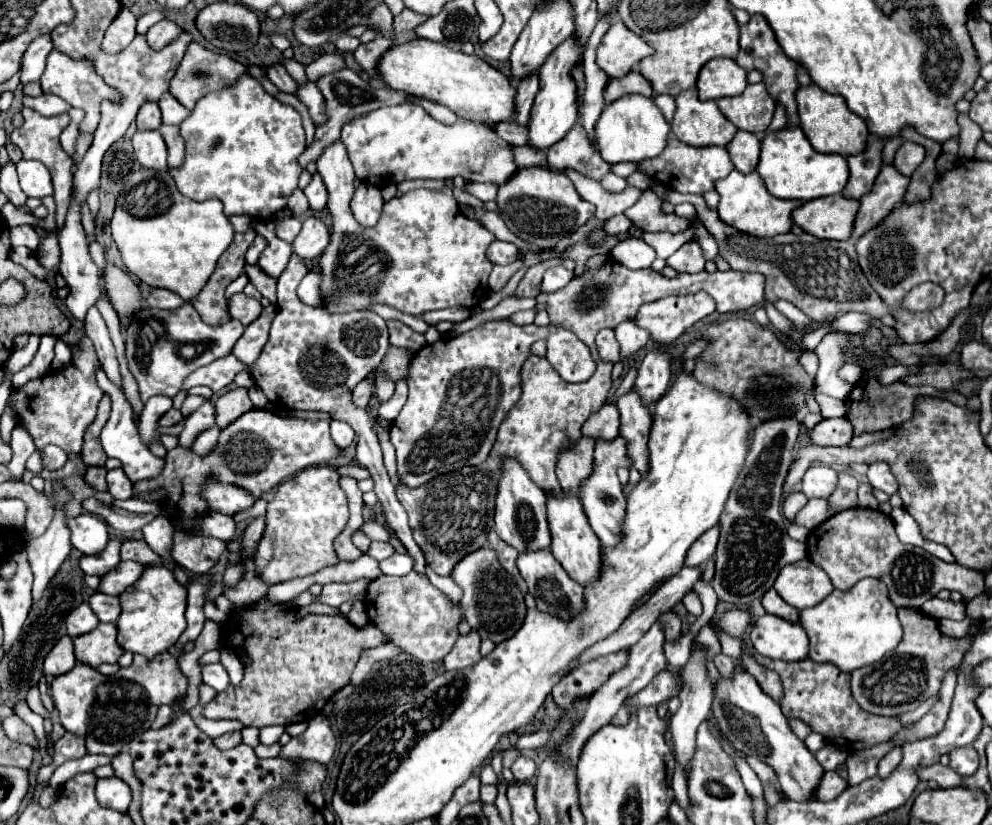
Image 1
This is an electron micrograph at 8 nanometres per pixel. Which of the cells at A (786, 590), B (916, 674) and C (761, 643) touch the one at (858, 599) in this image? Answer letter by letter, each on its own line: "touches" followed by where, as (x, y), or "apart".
A: touches (817, 603)
B: touches (890, 650)
C: touches (807, 636)

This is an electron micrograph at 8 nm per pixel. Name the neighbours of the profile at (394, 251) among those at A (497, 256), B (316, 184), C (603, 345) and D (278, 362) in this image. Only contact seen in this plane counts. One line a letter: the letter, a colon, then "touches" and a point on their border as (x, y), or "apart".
A: touches (485, 253)
B: touches (325, 186)
C: apart
D: touches (344, 312)

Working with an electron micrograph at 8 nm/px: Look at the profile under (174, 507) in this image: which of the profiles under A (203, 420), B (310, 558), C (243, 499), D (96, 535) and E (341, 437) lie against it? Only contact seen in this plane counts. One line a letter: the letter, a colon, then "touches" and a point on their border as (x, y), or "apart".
A: touches (183, 447)
B: touches (307, 467)
C: touches (222, 482)
D: apart
E: touches (332, 438)

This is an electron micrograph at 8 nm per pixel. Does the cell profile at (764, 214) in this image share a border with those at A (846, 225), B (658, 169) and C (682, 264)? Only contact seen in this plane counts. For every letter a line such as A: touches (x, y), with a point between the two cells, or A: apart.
A: touches (792, 212)
B: touches (722, 178)
C: apart

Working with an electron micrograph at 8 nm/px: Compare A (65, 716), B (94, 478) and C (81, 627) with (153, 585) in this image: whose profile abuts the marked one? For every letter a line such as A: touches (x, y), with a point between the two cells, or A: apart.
A: touches (149, 657)
B: apart
C: apart

